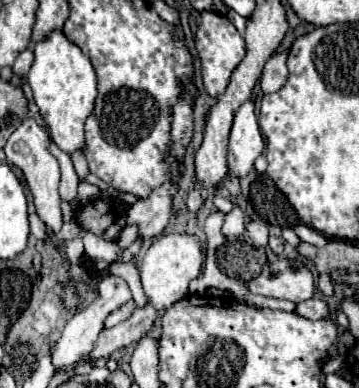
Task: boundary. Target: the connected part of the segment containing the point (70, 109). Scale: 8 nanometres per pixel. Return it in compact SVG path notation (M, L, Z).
M51 31L45 41L35 43L33 47L35 61L29 67L27 81L33 91L33 99L49 125L49 135L65 153L75 153L77 149L85 149L83 123L93 111L93 103L97 97L97 75L89 61L89 57L71 43L63 31Z

